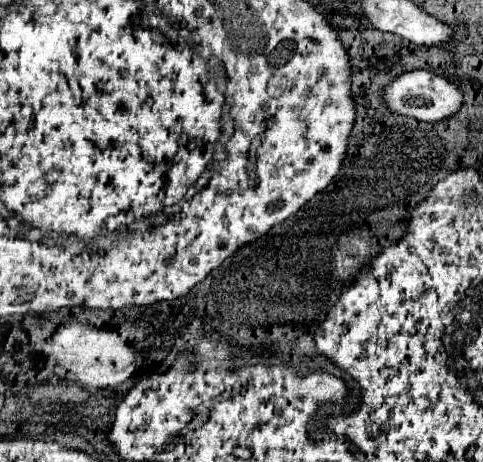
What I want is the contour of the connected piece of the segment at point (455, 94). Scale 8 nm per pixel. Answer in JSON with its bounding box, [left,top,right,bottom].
[383,70,463,122]

